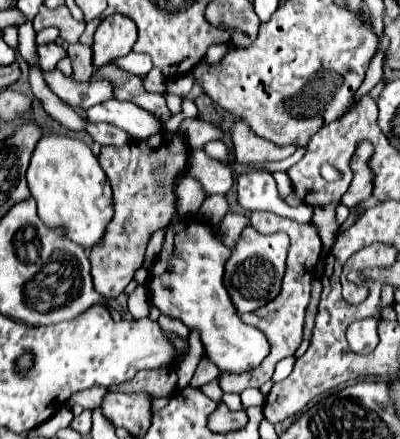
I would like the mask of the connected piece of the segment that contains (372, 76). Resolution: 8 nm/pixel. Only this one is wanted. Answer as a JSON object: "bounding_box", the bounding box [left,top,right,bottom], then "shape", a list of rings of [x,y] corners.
{"bounding_box":[351,47,384,109],"shape":[[[380,47],[378,53],[376,53],[376,57],[372,59],[372,63],[370,63],[370,67],[368,67],[368,73],[366,73],[362,85],[355,93],[354,104],[351,109],[356,106],[363,95],[369,93],[376,83],[382,79],[382,63],[384,63],[384,51],[382,51],[382,47]]]}

